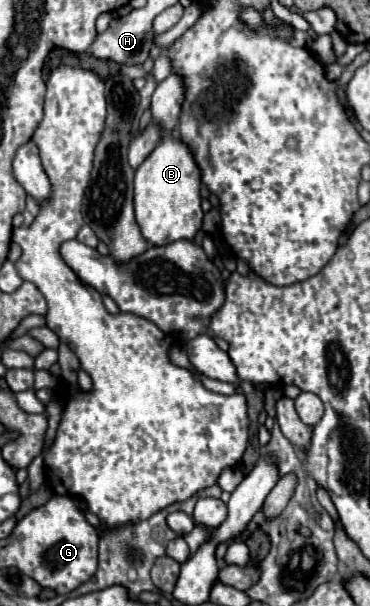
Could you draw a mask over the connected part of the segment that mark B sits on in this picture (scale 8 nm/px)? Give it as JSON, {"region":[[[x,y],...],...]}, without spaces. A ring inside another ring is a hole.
{"region":[[[164,135],[160,145],[136,169],[134,209],[142,235],[152,245],[168,245],[176,239],[192,239],[202,227],[200,167],[190,147],[176,135]]]}

